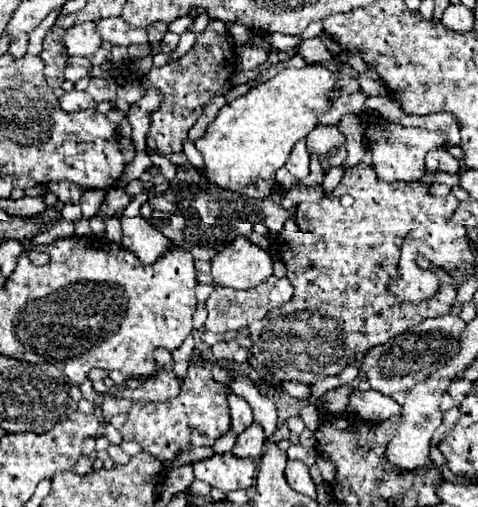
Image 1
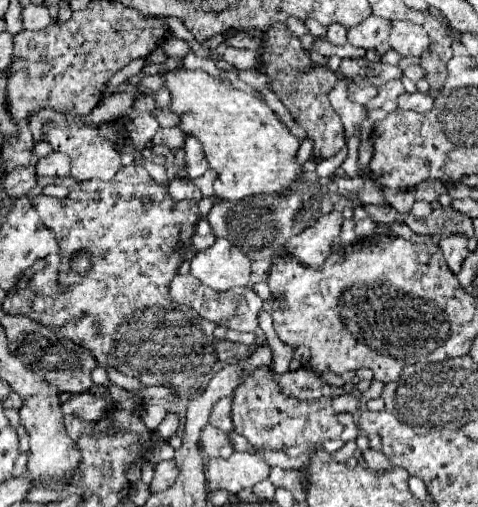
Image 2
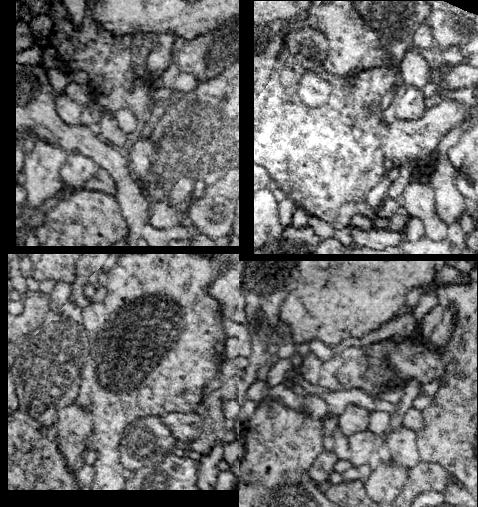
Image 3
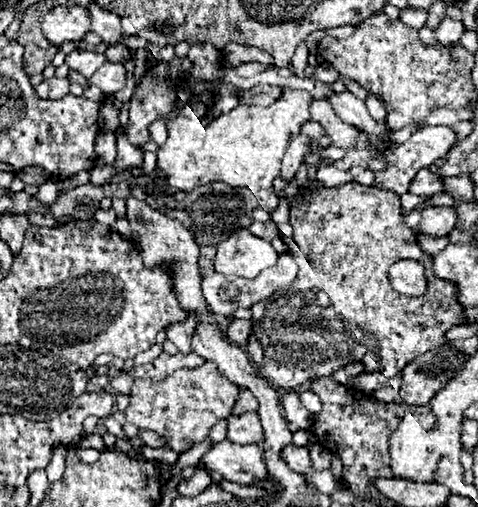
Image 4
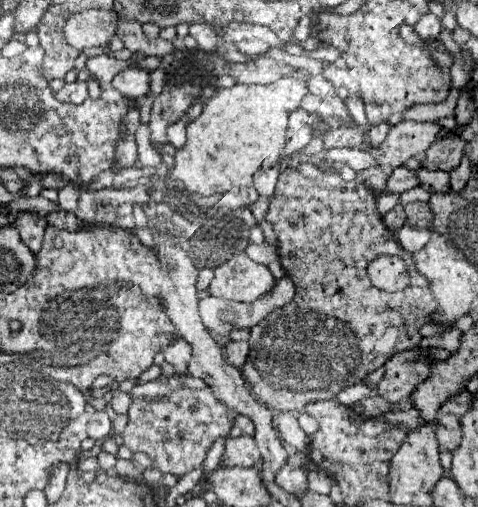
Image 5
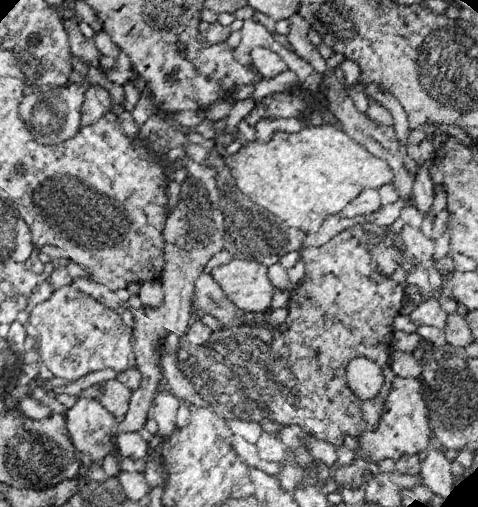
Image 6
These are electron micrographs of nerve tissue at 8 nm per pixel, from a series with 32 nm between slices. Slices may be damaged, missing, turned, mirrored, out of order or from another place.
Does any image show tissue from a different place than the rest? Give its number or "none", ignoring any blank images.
none

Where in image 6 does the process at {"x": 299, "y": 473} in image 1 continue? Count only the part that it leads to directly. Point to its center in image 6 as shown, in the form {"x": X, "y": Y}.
{"x": 132, "y": 446}

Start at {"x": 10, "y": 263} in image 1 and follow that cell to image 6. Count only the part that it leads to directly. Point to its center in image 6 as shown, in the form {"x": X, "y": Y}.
{"x": 96, "y": 102}

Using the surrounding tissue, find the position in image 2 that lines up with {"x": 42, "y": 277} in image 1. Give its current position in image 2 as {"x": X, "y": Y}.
{"x": 420, "y": 277}

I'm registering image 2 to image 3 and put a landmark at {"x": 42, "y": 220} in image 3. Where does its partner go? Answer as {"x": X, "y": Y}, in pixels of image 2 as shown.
{"x": 279, "y": 457}

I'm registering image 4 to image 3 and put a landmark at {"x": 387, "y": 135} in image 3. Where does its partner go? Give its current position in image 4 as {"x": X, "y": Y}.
{"x": 392, "y": 192}

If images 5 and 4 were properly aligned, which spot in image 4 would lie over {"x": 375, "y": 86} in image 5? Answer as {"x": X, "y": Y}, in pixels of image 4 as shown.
{"x": 395, "y": 91}

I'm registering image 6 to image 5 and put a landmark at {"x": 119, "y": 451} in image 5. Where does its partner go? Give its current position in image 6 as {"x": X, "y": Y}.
{"x": 22, "y": 316}

